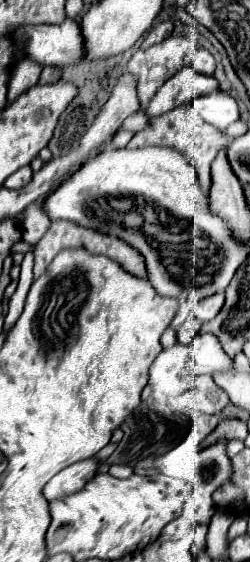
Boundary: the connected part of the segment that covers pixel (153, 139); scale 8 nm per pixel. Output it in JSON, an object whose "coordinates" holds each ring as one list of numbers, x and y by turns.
{"coordinates":[[180,106,180,108,170,110,166,114,148,118,148,126,144,130,136,132,132,136,132,140,128,142,128,146,130,148,140,148,140,146,168,146,168,148,178,150,186,158,200,158,200,188,208,196,210,184,212,184,210,164,212,164,218,148,222,146,222,132,216,130,214,126,206,124,200,118,192,118,192,114,188,114,188,110,184,106]]}

